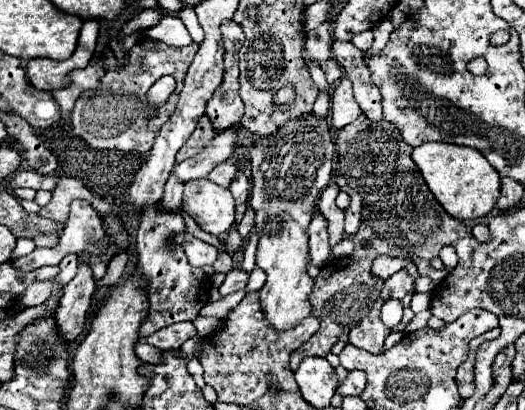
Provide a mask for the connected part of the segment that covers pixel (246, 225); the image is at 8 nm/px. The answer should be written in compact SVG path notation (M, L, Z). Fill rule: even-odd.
M248 197L246 213L244 213L244 219L242 219L240 225L238 225L238 231L240 231L244 237L248 237L248 233L252 231L252 227L254 227L254 209L252 209L252 205L250 205L250 197Z

